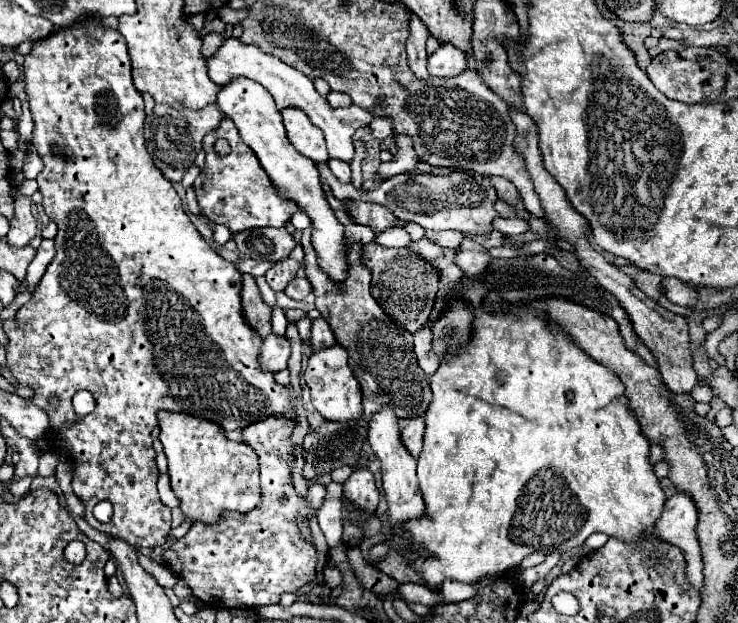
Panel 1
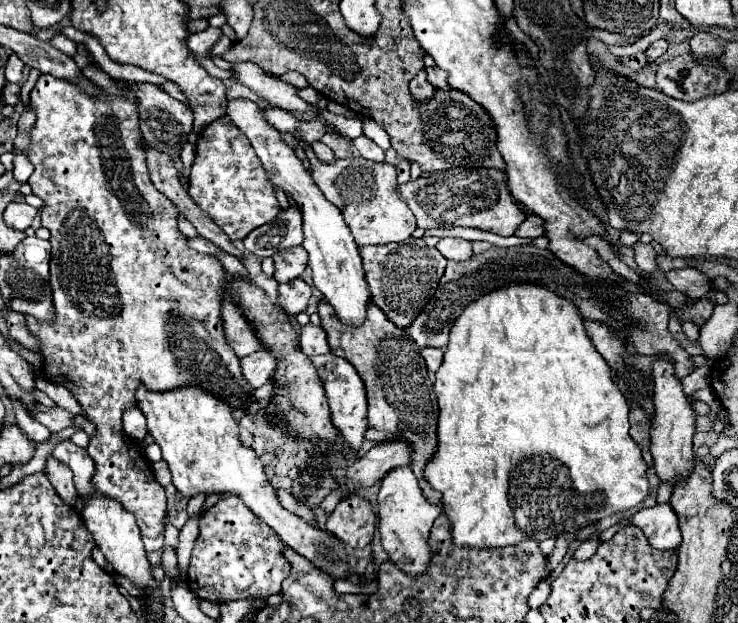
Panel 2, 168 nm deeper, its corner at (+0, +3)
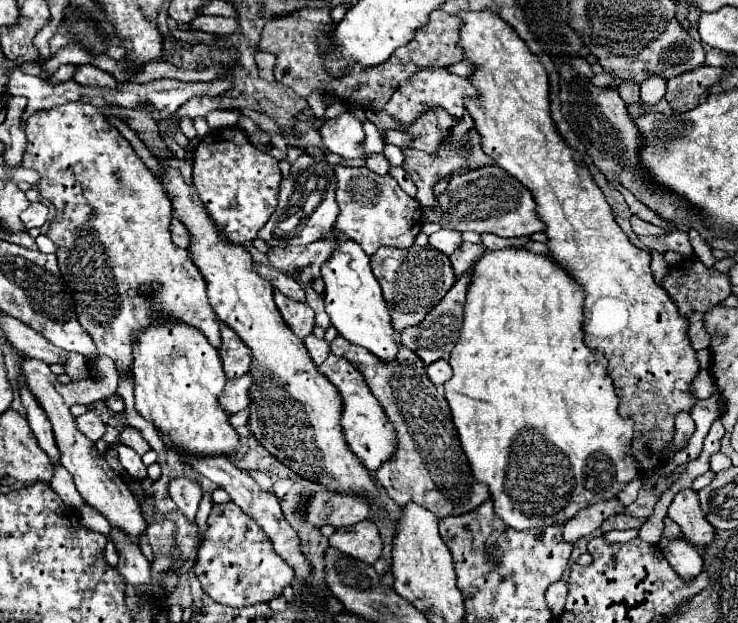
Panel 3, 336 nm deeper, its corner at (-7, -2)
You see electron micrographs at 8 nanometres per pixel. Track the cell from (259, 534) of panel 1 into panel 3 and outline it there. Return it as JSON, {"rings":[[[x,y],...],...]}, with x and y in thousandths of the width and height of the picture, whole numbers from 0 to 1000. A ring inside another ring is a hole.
{"rings":[[[317,804],[290,811],[282,830],[282,852],[268,884],[266,926],[274,936],[279,955],[309,974],[336,974],[347,968],[363,968],[382,955],[385,942],[396,939],[398,913],[388,907],[366,875],[355,846],[328,823]]]}

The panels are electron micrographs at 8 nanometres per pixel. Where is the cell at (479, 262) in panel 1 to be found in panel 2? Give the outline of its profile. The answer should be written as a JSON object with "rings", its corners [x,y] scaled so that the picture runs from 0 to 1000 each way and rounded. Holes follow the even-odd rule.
{"rings":[[[598,382],[592,388],[592,401],[606,414],[606,417],[614,417],[614,421],[630,421],[638,414],[641,401],[638,401],[638,388],[636,385],[627,385],[627,382]]]}

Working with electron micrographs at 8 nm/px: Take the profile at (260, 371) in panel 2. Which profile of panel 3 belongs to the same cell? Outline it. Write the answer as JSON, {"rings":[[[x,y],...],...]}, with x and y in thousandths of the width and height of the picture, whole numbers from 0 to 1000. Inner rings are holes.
{"rings":[[[331,599],[328,605],[312,608],[312,618],[306,618],[306,637],[301,637],[301,650],[312,657],[312,663],[322,663],[339,650],[339,621],[341,621],[341,602]]]}

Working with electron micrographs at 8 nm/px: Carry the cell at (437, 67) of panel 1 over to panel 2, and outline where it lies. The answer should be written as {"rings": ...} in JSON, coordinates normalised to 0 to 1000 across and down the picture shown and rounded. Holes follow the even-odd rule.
{"rings":[[[579,109],[579,128],[592,141],[592,144],[608,144],[606,135],[606,116],[600,116],[598,109]]]}

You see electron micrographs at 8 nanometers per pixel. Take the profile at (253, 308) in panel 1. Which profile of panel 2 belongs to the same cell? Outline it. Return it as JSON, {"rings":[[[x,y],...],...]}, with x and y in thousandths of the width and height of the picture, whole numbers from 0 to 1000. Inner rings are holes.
{"rings":[[[302,482],[302,494],[299,494],[299,514],[302,514],[302,530],[308,539],[308,549],[313,552],[316,565],[329,575],[337,571],[340,565],[351,562],[354,552],[346,543],[343,526],[337,526],[337,517],[329,510],[329,501],[313,488],[313,482]]]}

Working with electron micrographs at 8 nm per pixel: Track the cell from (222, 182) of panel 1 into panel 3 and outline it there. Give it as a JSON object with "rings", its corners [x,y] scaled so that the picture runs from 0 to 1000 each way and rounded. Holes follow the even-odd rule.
{"rings":[[[325,204],[290,207],[266,233],[263,300],[301,380],[317,393],[336,393],[347,384],[377,329],[379,291],[377,258],[347,239]]]}

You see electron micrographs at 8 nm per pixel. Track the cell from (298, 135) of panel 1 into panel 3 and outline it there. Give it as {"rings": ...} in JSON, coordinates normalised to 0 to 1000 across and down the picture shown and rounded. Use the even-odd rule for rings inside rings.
{"rings":[[[463,181],[461,188],[444,191],[434,204],[434,220],[442,239],[463,252],[491,252],[493,249],[493,207],[491,197],[477,181]]]}

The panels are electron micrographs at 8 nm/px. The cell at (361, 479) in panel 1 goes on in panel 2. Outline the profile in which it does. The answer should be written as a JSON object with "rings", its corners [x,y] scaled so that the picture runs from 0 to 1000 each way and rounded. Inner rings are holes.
{"rings":[[[476,793],[457,809],[454,822],[443,831],[440,851],[476,880],[495,880],[505,867],[508,854],[508,825],[503,809],[489,803],[484,793]]]}

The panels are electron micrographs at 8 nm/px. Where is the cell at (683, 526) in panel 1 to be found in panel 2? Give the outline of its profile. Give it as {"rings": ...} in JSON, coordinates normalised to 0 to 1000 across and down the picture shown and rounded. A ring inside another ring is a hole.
{"rings":[[[907,809],[866,819],[855,838],[871,851],[879,873],[890,883],[917,883],[923,873],[920,831]]]}

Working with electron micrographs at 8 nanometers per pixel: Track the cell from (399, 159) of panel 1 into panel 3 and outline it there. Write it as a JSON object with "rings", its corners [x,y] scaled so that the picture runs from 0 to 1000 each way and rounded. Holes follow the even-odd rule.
{"rings":[[[461,265],[453,268],[453,281],[455,281],[455,326],[461,335],[458,352],[455,352],[455,364],[463,368],[480,387],[485,387],[499,409],[509,406],[509,400],[518,393],[556,396],[561,390],[561,384],[572,364],[572,358],[569,358],[572,329],[564,319],[558,319],[556,313],[550,313],[534,284],[528,284],[528,281],[518,284],[507,274],[501,274],[499,268],[461,268]]]}

